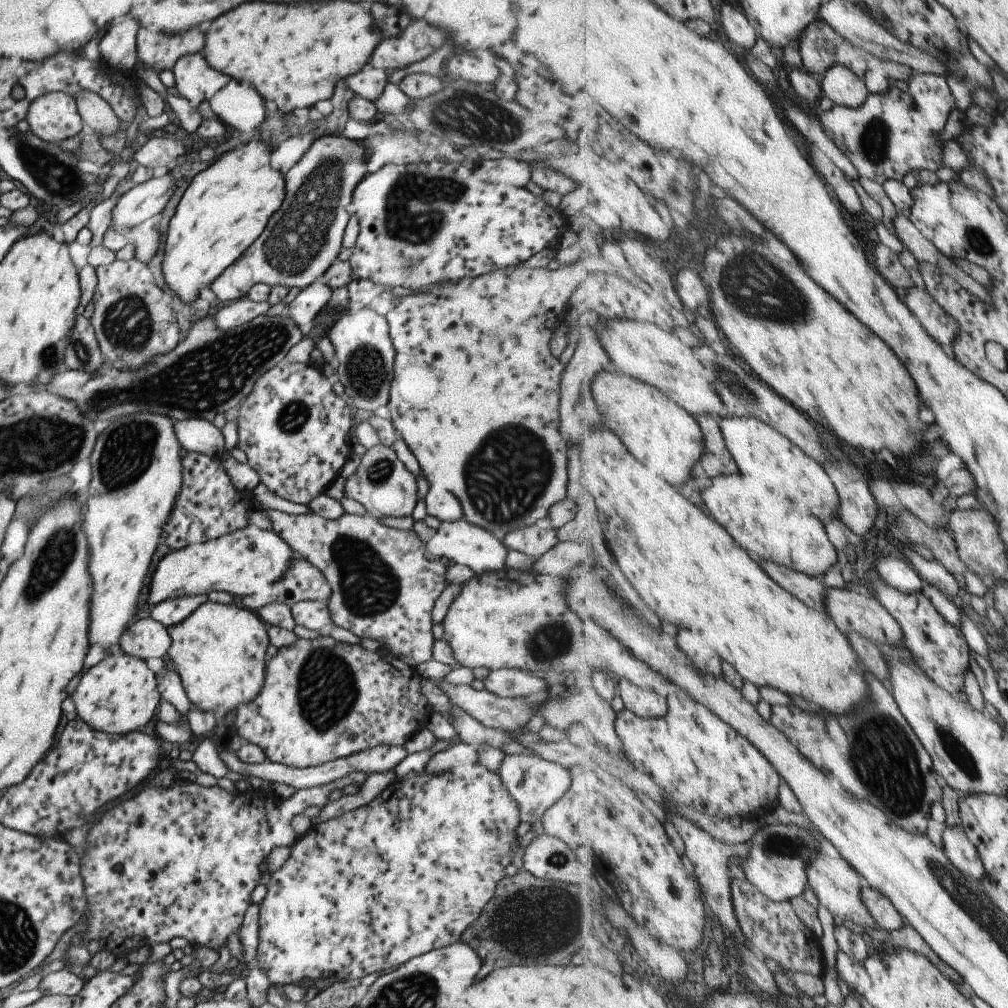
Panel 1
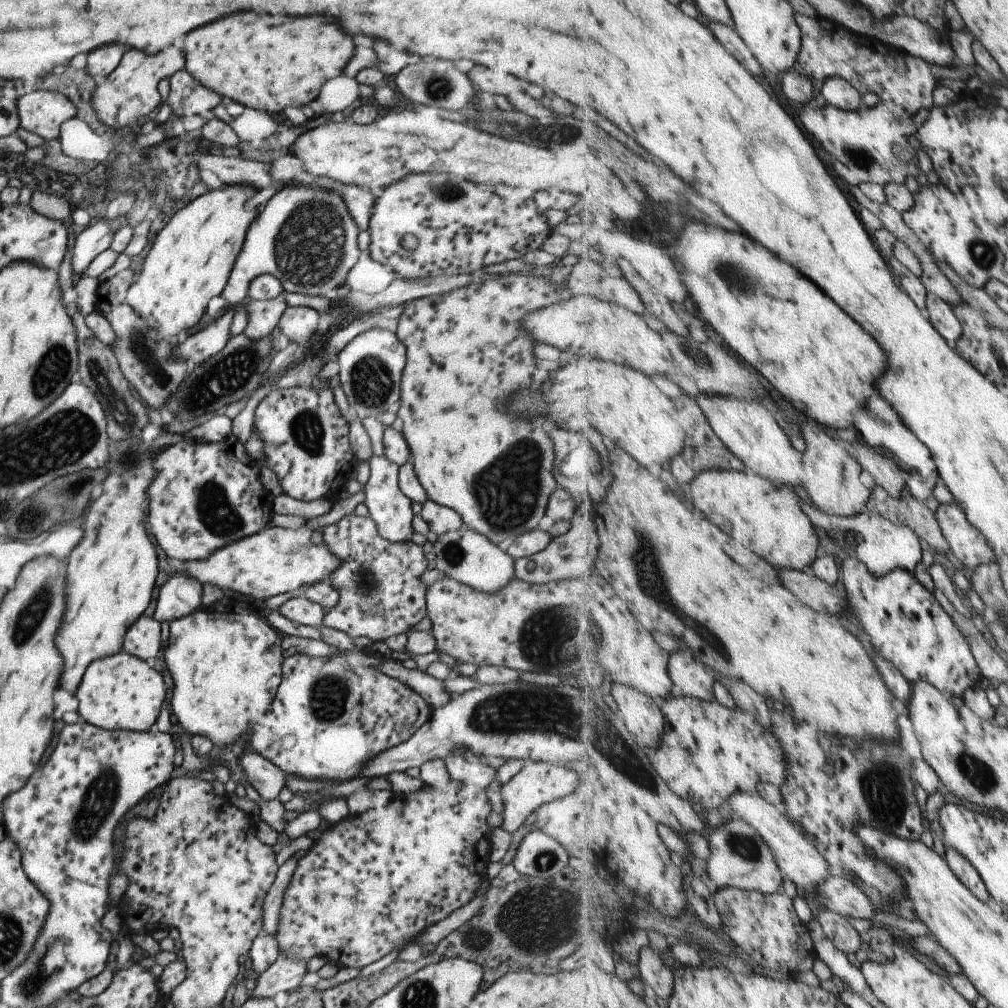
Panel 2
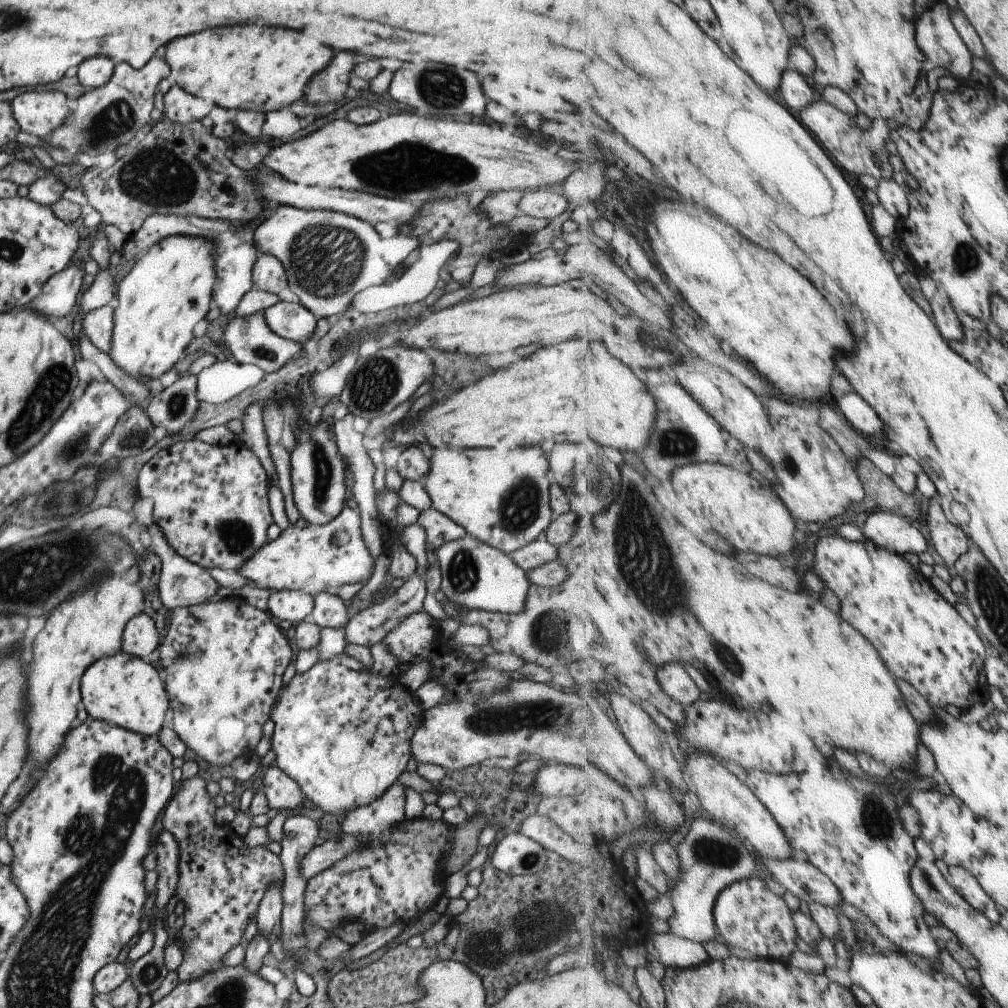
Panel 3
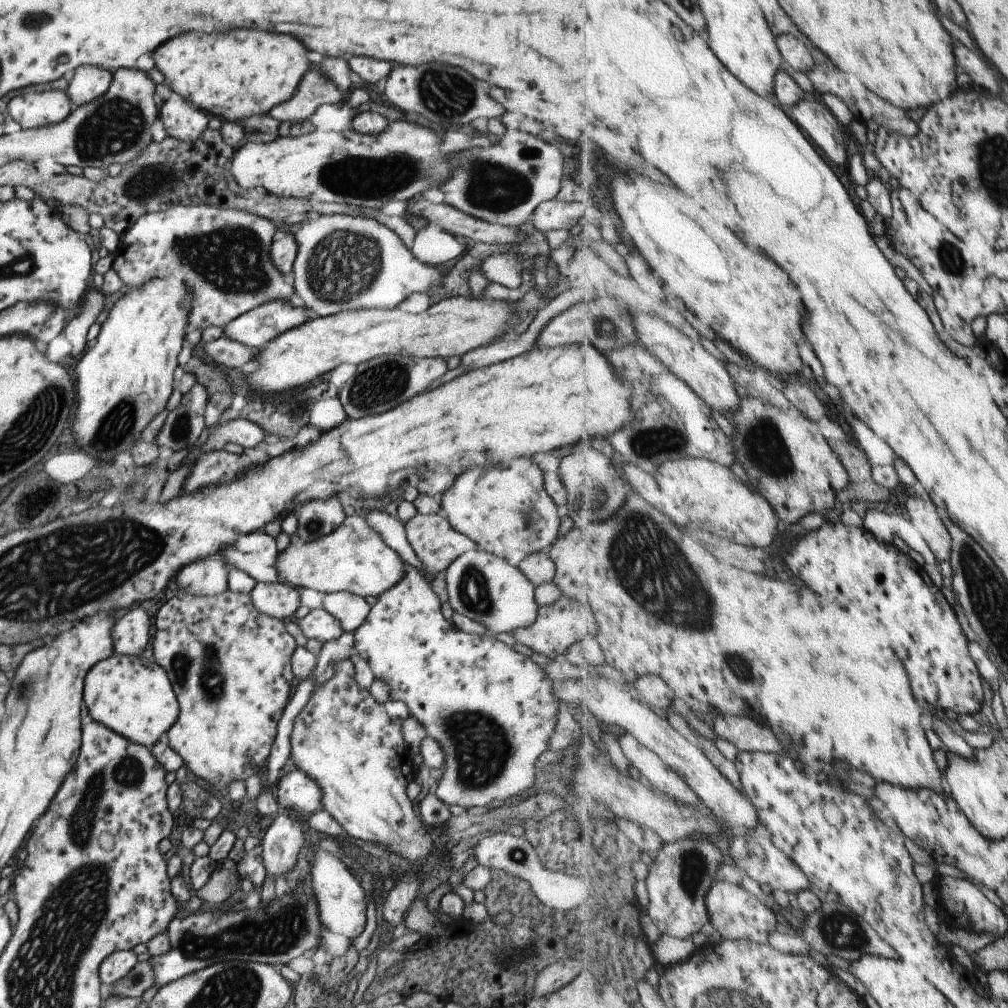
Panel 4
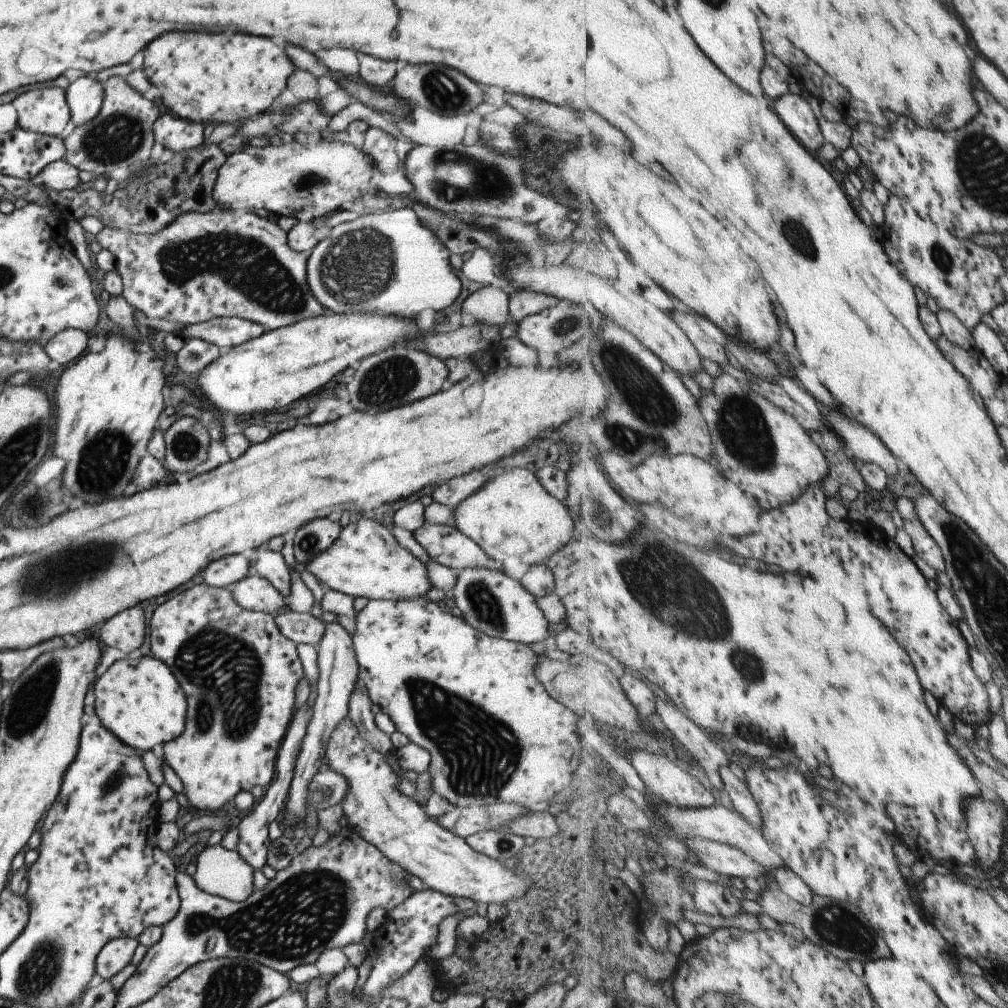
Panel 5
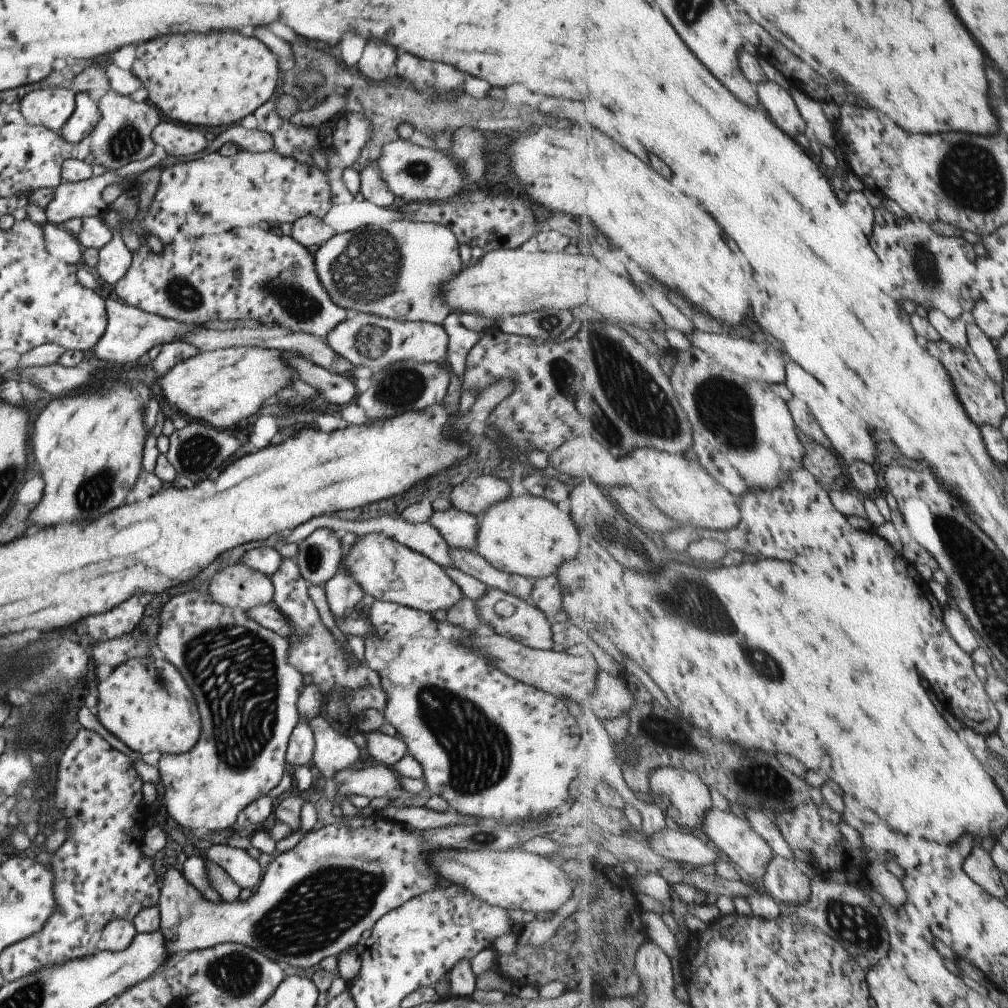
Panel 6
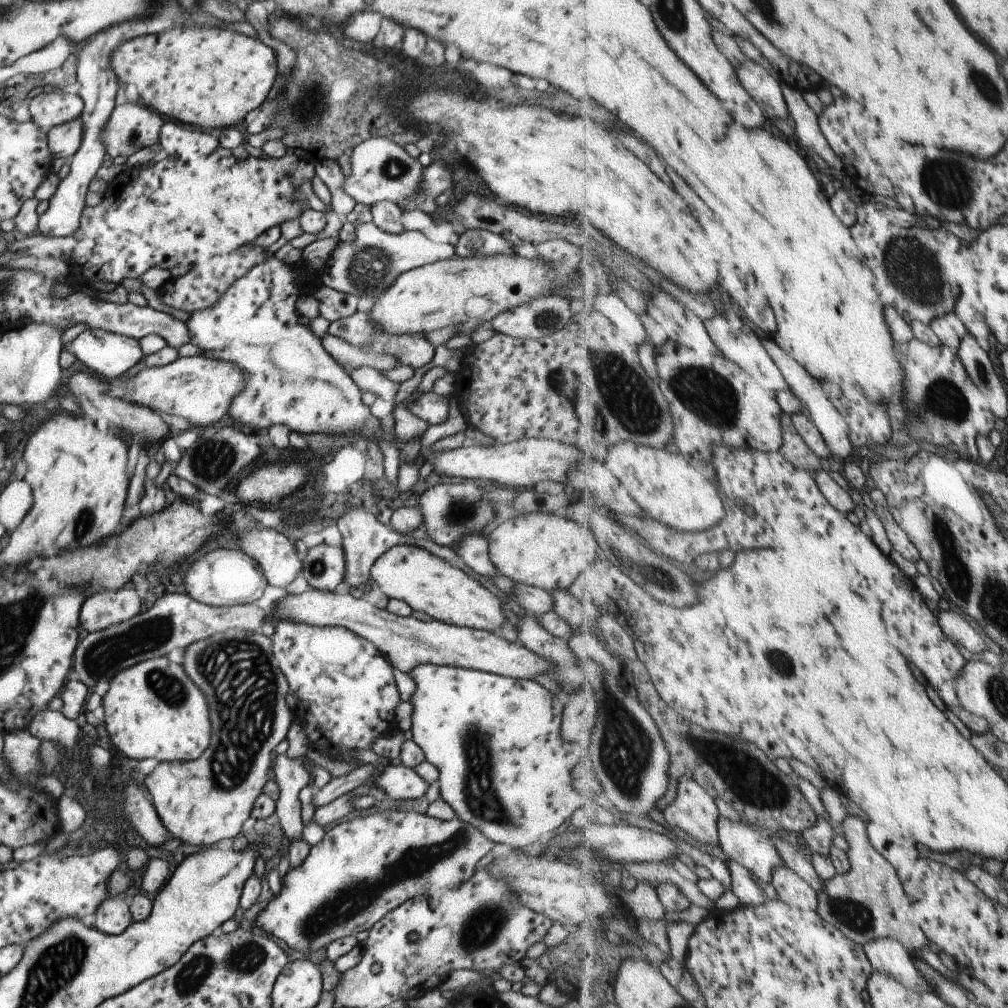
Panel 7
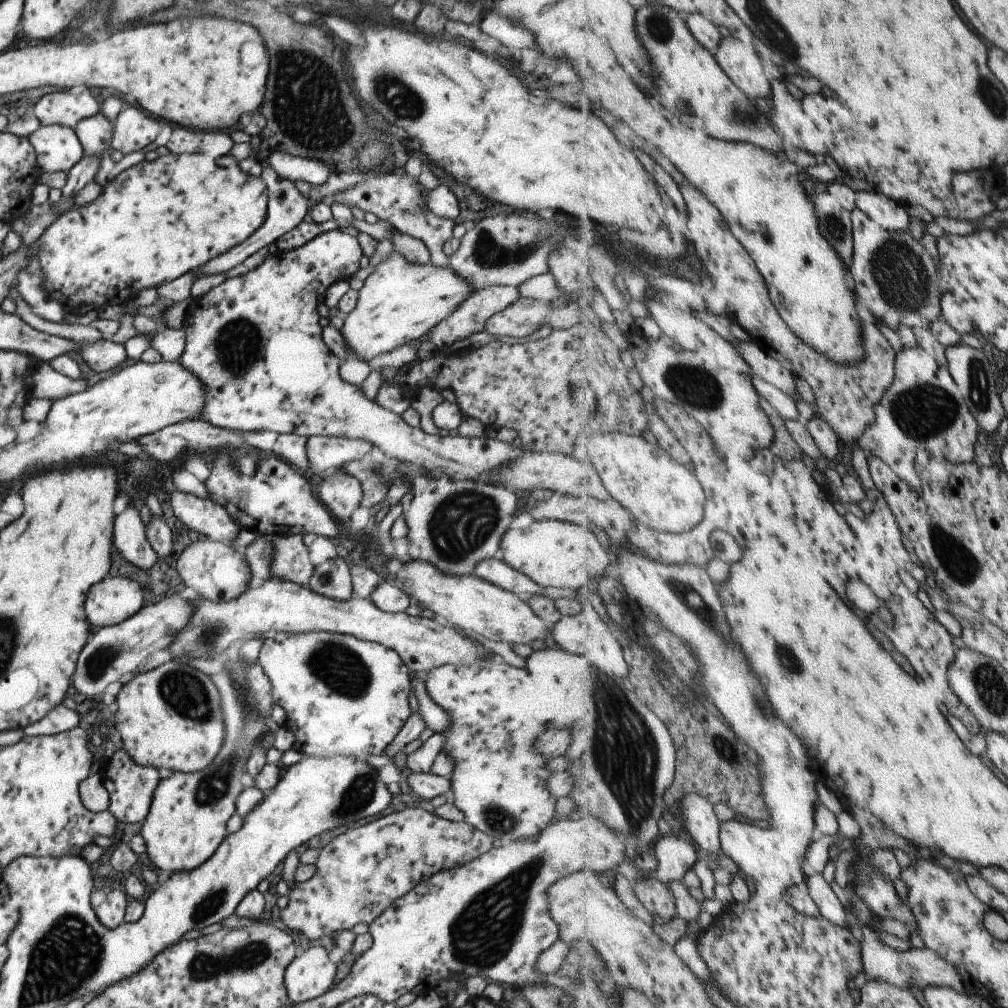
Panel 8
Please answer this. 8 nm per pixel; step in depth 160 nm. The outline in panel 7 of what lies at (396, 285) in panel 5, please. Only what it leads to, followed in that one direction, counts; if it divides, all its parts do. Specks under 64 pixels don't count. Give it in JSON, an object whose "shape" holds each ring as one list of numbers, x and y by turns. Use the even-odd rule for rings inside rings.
{"shape":[[372,222,361,223,354,227,351,242,339,242,336,249,332,250,325,261,320,282,338,293,357,298,365,296,373,301,401,273,412,268,451,259,453,255,454,248,445,240,433,240,415,231,403,230,397,234,388,233]]}

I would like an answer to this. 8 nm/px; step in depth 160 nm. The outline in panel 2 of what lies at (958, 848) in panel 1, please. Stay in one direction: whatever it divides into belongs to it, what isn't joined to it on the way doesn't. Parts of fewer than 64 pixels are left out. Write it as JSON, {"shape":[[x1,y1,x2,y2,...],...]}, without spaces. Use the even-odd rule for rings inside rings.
{"shape":[[955,848,946,850,945,859,951,870,955,872,957,878,961,880,985,904,989,900,989,890,981,878,981,874,975,870,975,866,969,862,963,854,959,854]]}

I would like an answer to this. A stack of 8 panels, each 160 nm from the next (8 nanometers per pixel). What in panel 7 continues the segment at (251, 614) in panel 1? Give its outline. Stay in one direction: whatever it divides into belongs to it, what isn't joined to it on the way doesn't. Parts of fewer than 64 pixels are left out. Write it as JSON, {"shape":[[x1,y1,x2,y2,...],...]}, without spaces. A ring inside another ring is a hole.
{"shape":[[227,629,215,634,207,635,204,639,189,643,183,652,182,664,185,674,191,678,191,682,195,682,195,686,203,692,205,700,207,700,207,710,209,710,209,720,211,720,211,740,205,747,205,750,199,757,193,760,181,762,158,762,150,774,143,780,143,784,147,788,147,796,153,800,153,806,168,832,168,838,179,838,183,844,189,846,197,846,196,848,205,848,217,846,216,844,225,838,234,838,237,833,242,830,242,824,249,817,248,814,252,809,254,800,261,794,264,784,271,780,271,770,273,762,273,748,283,740,287,729,293,720,293,711,290,710,285,702,285,694,288,692,288,684,279,668,276,658,272,655,272,642,269,637,265,637,262,633,249,633,243,629]]}

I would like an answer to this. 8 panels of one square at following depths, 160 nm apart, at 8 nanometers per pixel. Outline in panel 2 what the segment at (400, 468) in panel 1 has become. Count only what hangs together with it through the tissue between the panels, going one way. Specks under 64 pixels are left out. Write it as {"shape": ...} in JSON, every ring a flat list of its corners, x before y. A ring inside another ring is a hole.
{"shape":[[371,456,368,462,369,478,363,483,363,504,367,507,369,518,375,524,376,532,387,542,409,542,412,530,411,501,398,488,398,467,384,456]]}

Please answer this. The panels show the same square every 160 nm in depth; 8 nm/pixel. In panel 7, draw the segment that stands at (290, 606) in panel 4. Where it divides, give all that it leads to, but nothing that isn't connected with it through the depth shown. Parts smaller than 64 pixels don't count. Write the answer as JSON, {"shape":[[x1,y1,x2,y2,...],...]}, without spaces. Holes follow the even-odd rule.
{"shape":[[215,550,205,556,201,556,193,566,189,568,183,579,185,594,194,601,214,607,230,607,251,603,261,596,266,581,258,564,243,551,239,550]]}

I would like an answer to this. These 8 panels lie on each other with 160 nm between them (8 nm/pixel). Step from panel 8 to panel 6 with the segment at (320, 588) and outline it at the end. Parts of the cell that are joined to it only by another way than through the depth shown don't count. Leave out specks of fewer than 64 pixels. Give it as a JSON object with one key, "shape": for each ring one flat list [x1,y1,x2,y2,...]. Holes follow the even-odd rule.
{"shape":[[321,527,300,540,296,550,299,574,309,583,323,584,340,566,343,548,333,531]]}

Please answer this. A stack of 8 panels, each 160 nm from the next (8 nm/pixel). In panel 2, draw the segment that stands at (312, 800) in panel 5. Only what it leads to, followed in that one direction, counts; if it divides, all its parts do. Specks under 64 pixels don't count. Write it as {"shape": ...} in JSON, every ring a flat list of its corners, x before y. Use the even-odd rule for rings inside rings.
{"shape":[[247,752,242,756,240,764,247,775,248,783,261,800,278,798,280,790,285,788,285,774,259,754]]}

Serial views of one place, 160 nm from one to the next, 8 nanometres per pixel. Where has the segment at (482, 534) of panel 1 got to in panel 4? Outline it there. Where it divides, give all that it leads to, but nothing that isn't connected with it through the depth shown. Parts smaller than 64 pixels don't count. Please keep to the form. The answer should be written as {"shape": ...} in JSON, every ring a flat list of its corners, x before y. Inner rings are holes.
{"shape":[[480,549,469,550,451,562,443,576,451,609,485,626,489,635,513,632,535,622,538,605,534,600,534,587,518,567,510,566,499,557]]}

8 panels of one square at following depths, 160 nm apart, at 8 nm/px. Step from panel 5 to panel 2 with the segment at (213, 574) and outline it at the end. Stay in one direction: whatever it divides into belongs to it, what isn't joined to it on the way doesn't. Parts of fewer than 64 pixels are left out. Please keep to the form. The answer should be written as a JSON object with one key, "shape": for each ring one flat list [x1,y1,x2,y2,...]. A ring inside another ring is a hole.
{"shape":[[183,572,171,576,158,592,152,617,157,622,169,622,192,614,206,600,201,582]]}

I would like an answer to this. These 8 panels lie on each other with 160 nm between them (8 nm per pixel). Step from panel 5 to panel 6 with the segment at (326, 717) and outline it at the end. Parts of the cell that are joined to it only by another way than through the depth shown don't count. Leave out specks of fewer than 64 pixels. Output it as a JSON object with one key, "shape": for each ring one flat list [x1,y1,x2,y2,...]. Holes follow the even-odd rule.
{"shape":[[342,563,336,574,321,584,321,587,324,589,327,608,334,621,342,621,357,614,356,604,361,600,364,592,344,572]]}

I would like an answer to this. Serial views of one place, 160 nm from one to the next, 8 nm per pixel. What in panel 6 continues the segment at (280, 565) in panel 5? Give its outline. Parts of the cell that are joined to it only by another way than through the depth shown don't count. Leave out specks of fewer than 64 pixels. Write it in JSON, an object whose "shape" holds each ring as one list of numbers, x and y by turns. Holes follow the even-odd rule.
{"shape":[[281,557,279,566,270,574,273,587,272,603,276,609,286,618,289,628,295,628,288,640,288,661,297,667,303,674,311,676,311,683,316,684,320,694,333,690,333,688,351,688,355,690,359,686,371,683,371,670,361,661,361,668,347,668,345,658,337,644,333,642,331,634,319,621,317,610,307,596,308,582,299,574,297,565,291,559]]}

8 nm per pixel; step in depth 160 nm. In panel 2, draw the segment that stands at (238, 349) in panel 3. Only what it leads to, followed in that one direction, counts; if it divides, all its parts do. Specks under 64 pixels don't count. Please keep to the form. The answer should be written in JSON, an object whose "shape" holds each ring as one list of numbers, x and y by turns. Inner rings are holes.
{"shape":[[285,293,268,300,245,300,241,304,247,314,247,322,241,334,249,340,271,336,271,332,285,310]]}

